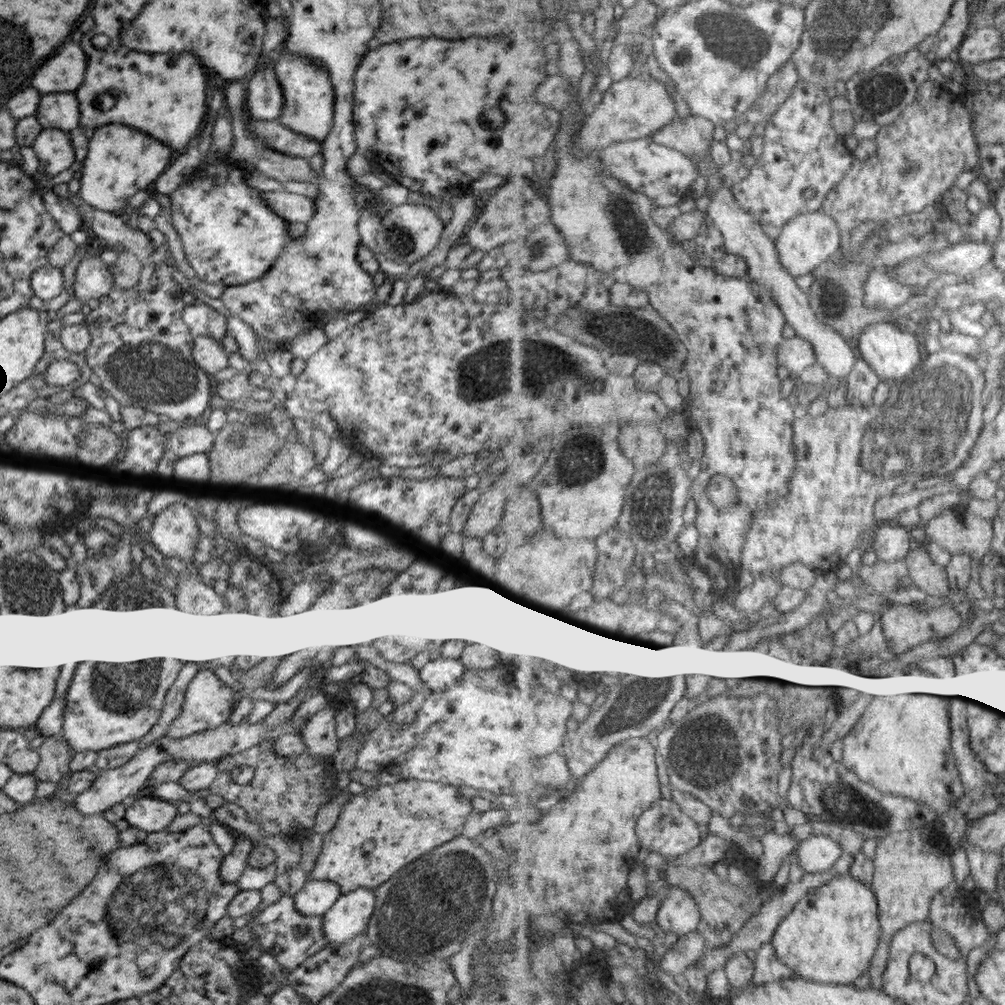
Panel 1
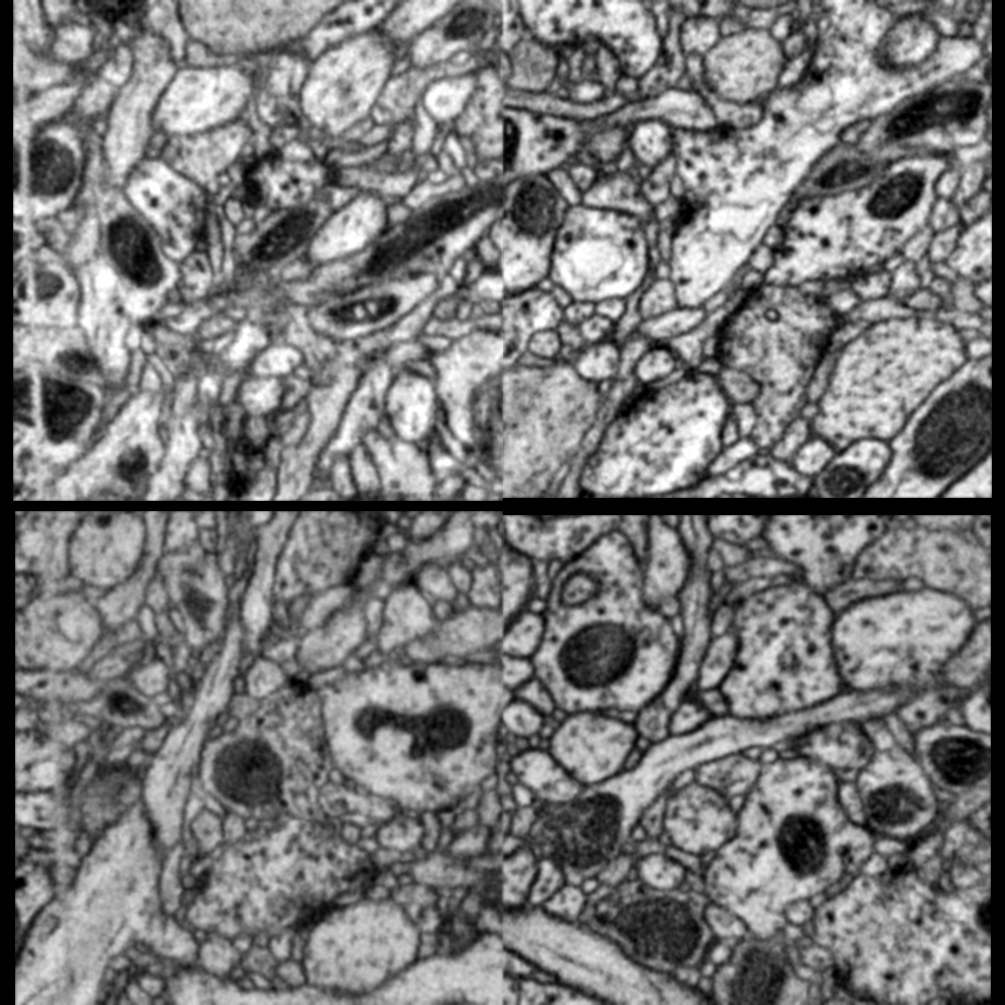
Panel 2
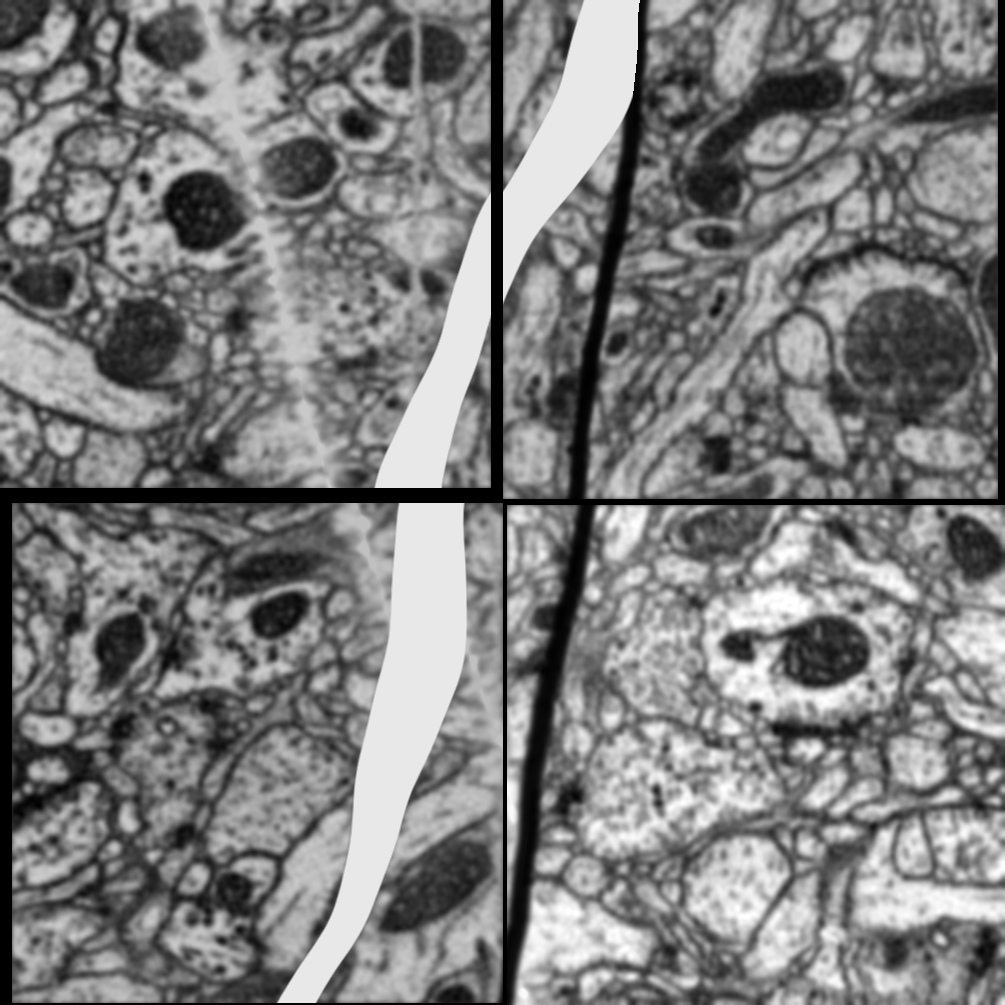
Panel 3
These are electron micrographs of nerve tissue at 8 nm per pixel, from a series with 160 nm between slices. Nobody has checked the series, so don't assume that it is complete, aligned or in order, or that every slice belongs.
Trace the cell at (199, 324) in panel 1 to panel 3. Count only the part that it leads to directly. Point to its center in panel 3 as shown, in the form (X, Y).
(26, 229)

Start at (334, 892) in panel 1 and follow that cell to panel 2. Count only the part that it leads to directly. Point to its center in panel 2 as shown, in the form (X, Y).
(808, 460)

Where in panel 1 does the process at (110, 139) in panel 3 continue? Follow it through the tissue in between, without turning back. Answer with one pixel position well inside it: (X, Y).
(293, 209)

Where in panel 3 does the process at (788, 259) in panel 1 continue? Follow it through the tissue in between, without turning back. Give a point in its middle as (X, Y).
(778, 140)

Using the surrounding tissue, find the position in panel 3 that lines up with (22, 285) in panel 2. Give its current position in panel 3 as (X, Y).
(407, 171)

